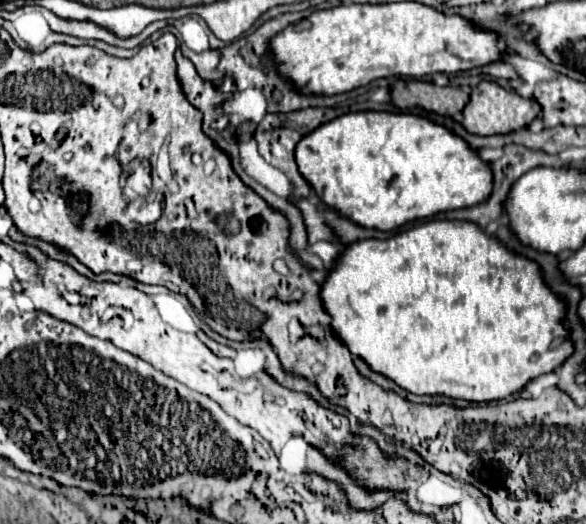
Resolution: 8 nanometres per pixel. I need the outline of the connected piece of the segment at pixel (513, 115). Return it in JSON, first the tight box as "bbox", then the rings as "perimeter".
{"bbox":[462,80,542,136],"perimeter":[[[482,80],[470,94],[470,102],[464,106],[462,114],[462,126],[470,132],[470,134],[478,134],[478,136],[492,136],[492,134],[508,134],[520,128],[526,128],[526,124],[530,124],[538,114],[542,112],[542,108],[538,108],[536,100],[528,100],[522,96],[516,96],[514,92],[504,90],[502,86],[498,86],[496,82],[486,82]]]}

